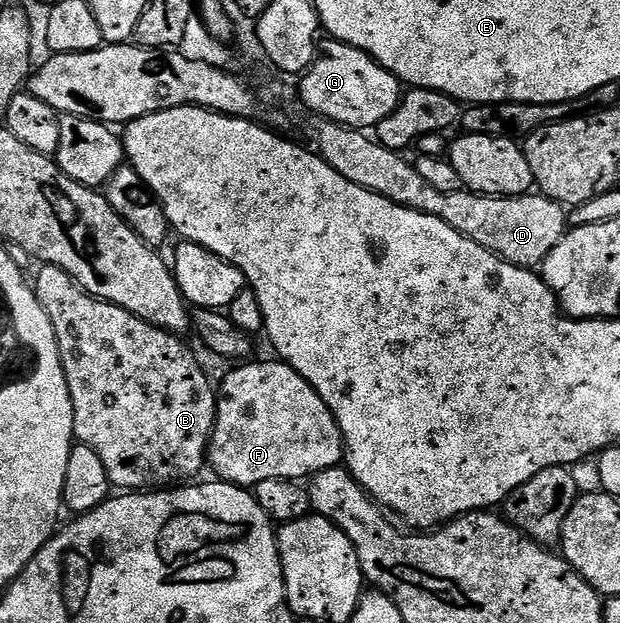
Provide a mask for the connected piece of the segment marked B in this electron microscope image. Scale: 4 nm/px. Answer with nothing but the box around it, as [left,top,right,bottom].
[34,264,217,492]

